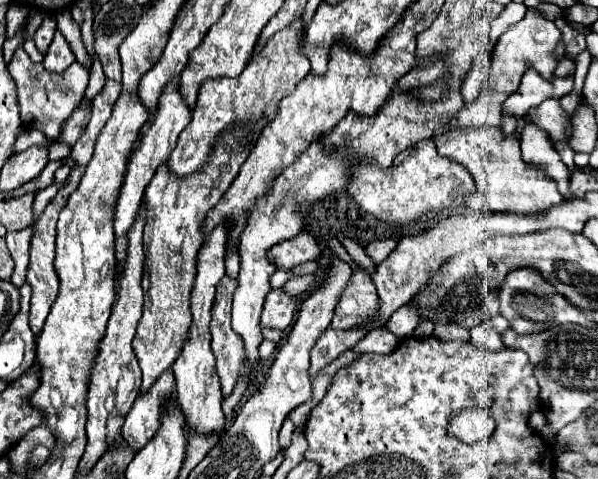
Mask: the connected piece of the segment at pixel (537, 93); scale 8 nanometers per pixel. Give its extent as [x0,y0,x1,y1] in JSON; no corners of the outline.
[503,69,573,119]

